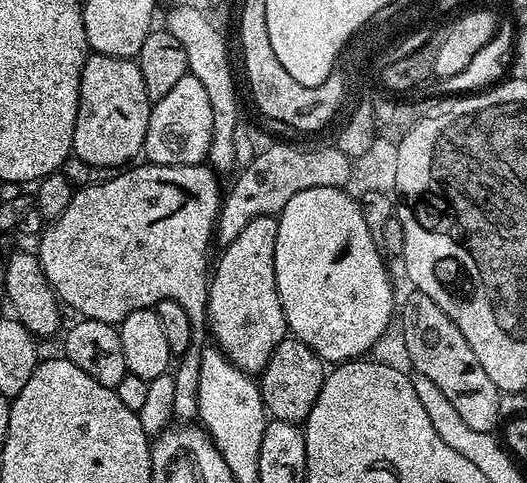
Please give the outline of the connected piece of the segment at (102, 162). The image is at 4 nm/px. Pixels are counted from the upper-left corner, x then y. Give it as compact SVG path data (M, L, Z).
M88 55L79 75L79 105L71 143L74 155L93 167L115 170L130 165L134 161L131 159L142 153L152 103L149 94L145 94L145 78L141 78L141 70L134 59Z

